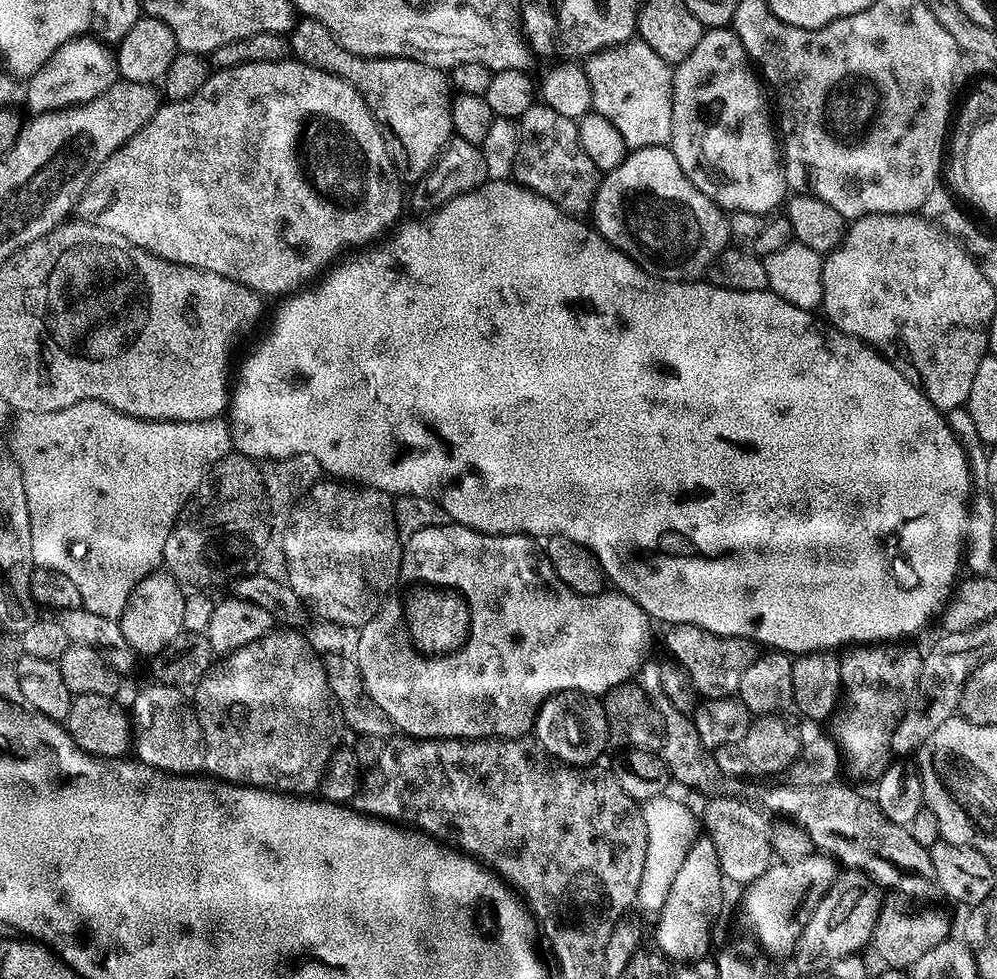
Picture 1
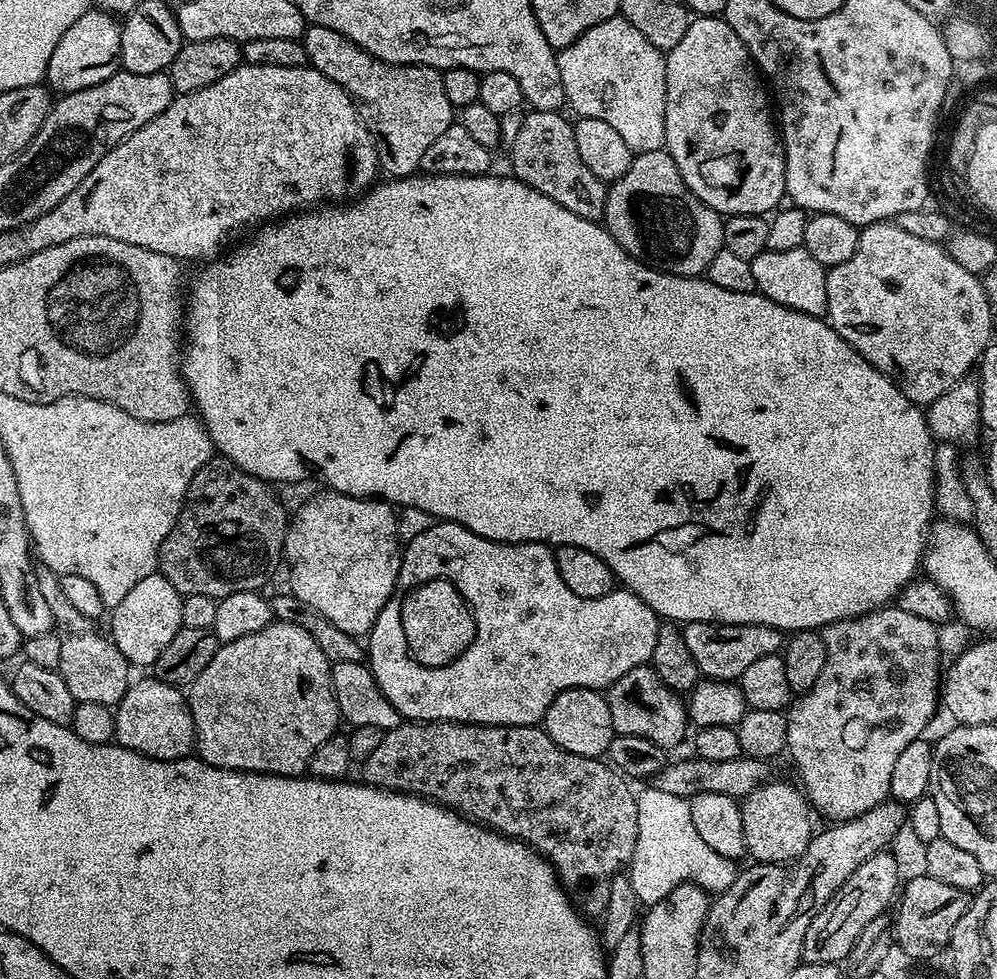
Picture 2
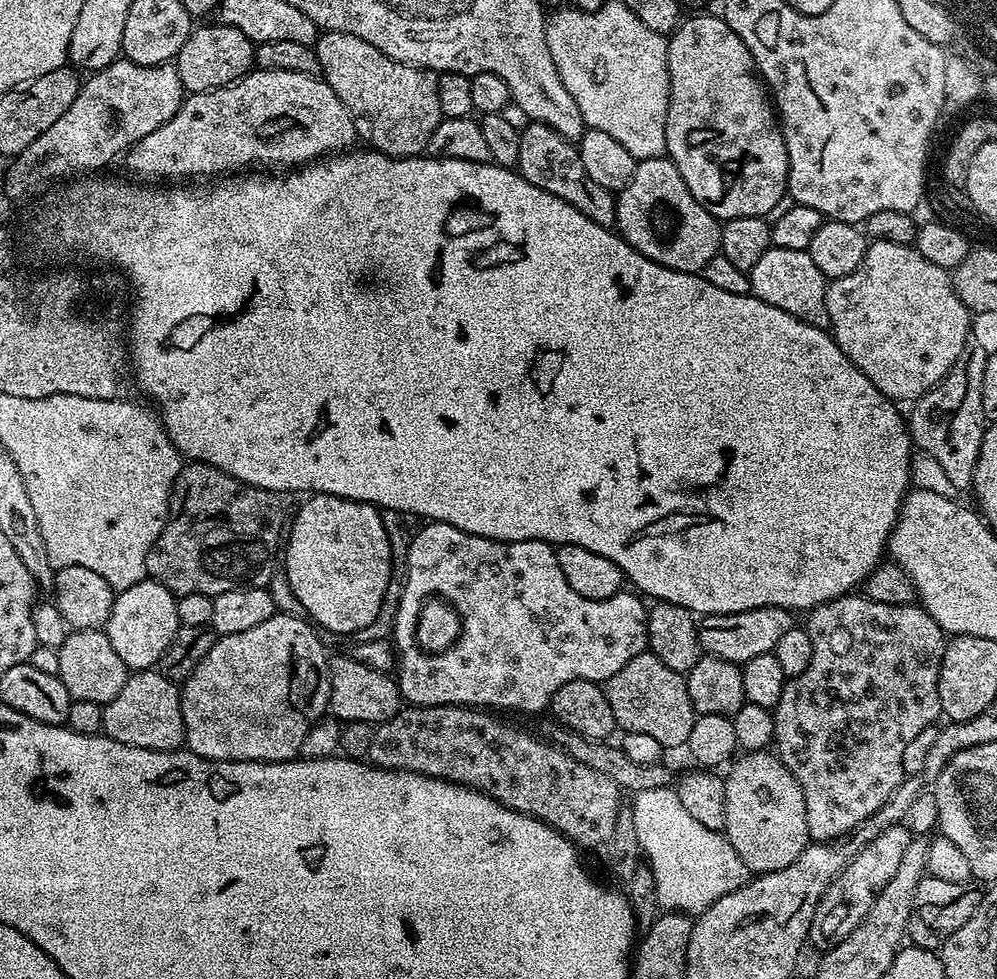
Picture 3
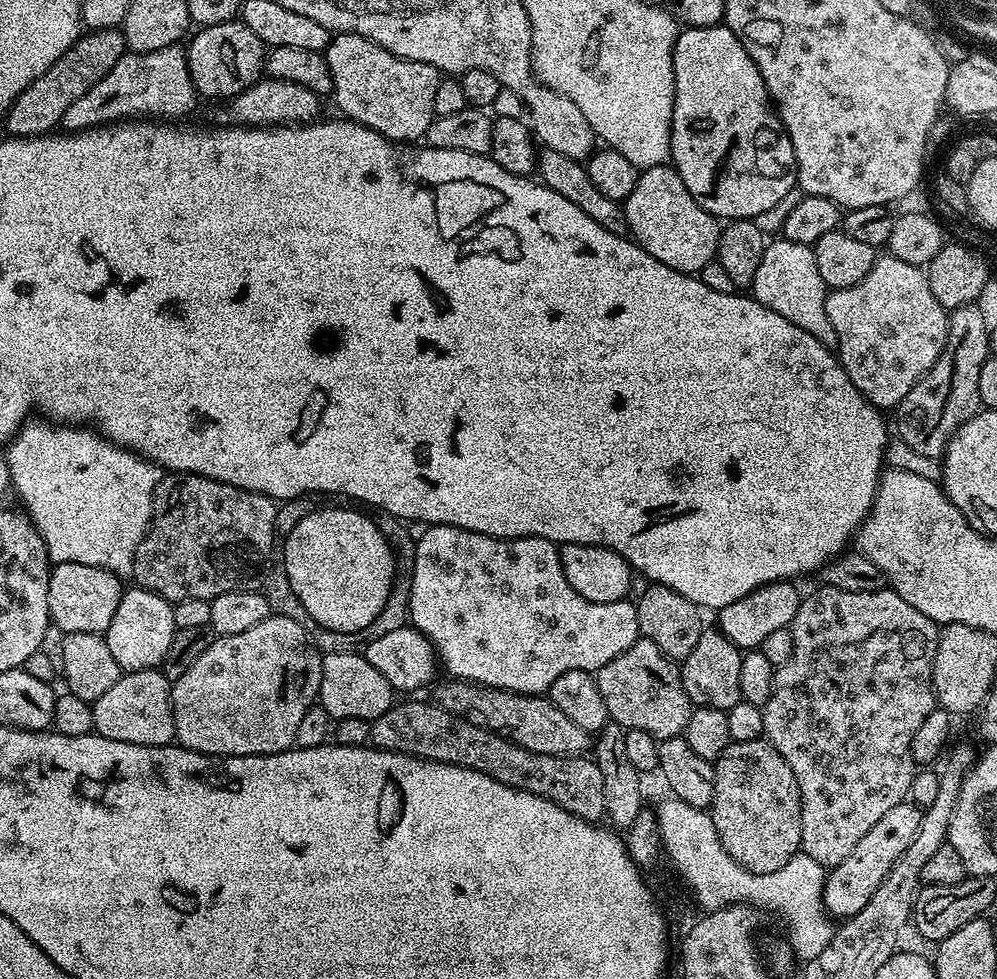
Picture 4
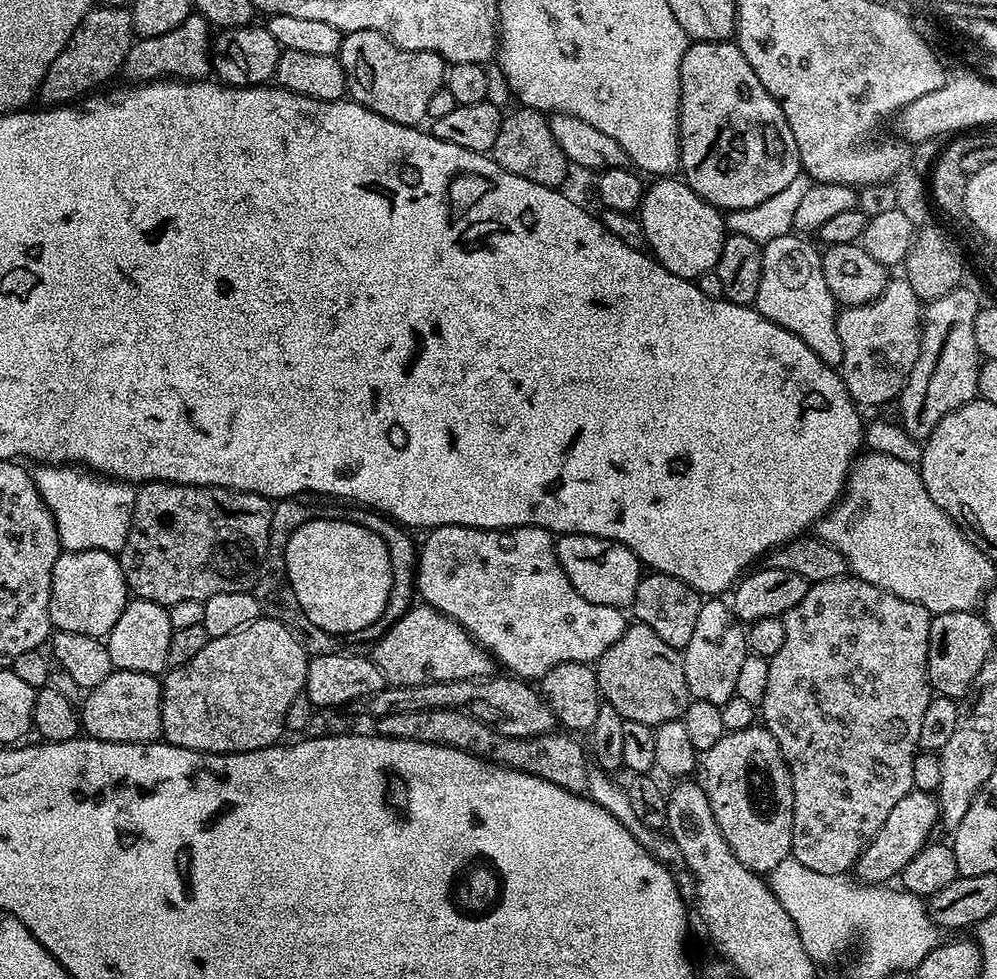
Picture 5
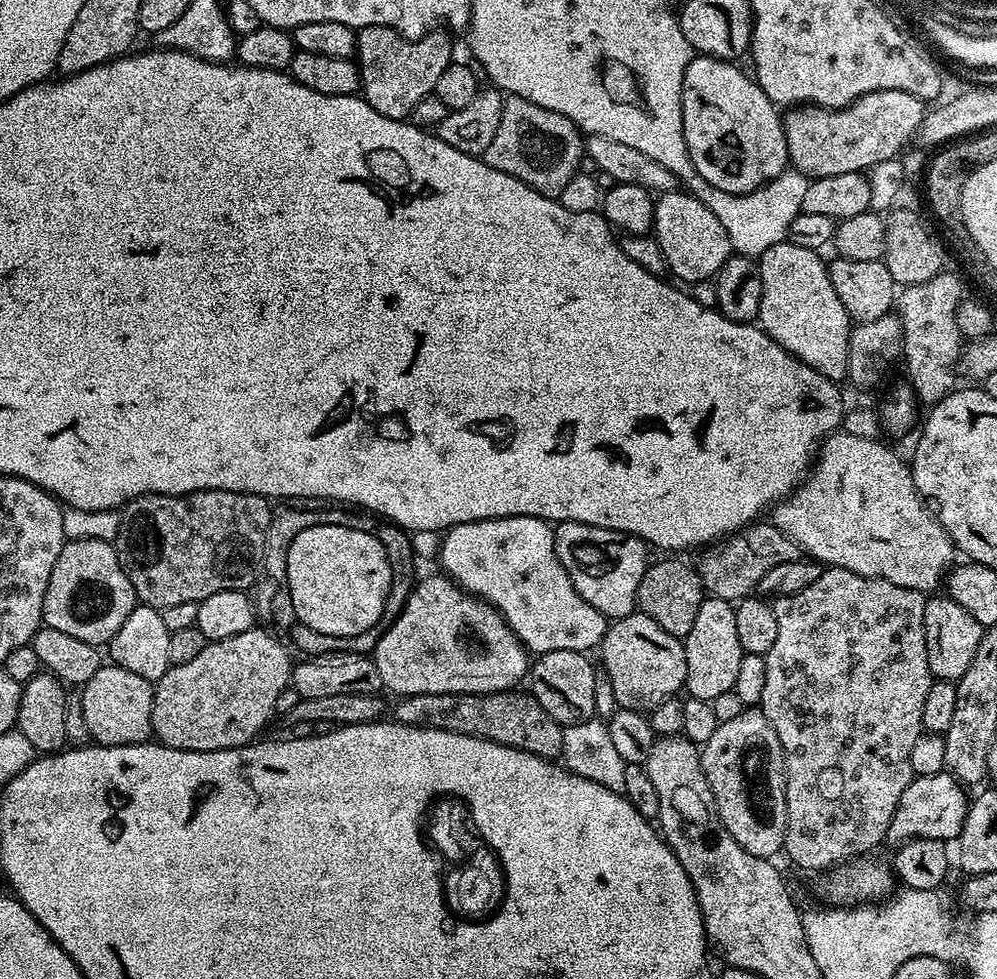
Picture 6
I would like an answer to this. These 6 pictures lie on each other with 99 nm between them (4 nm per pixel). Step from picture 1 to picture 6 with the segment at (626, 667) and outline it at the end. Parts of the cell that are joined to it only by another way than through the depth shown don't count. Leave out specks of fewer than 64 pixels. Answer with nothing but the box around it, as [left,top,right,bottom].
[438,516,609,653]

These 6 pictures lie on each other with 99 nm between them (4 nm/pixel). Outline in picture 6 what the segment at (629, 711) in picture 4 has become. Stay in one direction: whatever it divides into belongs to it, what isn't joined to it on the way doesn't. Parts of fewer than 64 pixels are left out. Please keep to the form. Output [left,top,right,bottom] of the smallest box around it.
[598,611,686,714]

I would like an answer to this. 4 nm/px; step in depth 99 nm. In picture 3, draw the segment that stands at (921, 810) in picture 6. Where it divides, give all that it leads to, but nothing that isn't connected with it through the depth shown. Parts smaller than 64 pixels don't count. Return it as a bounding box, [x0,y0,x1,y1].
[807,824,913,953]

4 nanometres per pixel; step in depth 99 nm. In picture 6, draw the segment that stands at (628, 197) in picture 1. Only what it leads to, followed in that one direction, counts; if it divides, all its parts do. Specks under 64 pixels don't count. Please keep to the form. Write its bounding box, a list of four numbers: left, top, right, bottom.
[652,190,733,286]

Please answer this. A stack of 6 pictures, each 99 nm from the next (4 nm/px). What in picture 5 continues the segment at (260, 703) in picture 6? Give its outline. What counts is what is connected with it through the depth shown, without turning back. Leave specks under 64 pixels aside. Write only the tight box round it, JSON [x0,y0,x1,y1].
[160,618,310,752]

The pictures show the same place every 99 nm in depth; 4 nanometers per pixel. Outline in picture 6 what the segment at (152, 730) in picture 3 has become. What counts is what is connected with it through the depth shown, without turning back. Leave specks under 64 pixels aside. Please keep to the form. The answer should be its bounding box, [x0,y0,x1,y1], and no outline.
[79,662,153,746]

